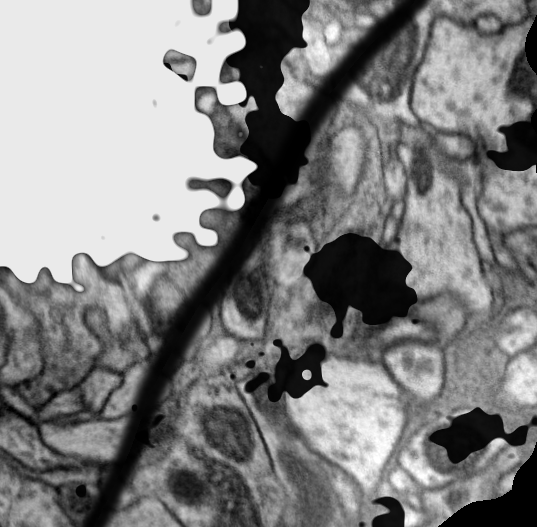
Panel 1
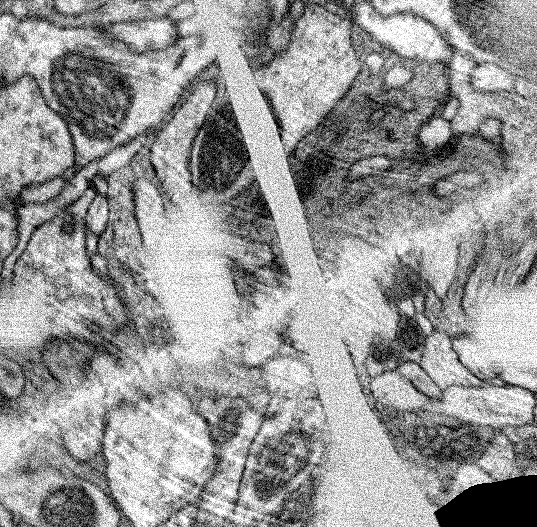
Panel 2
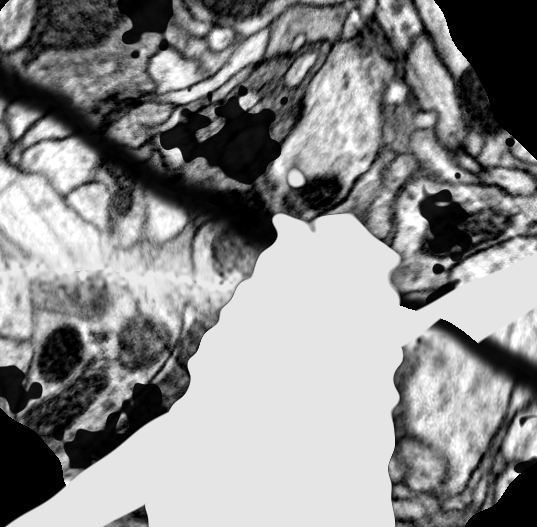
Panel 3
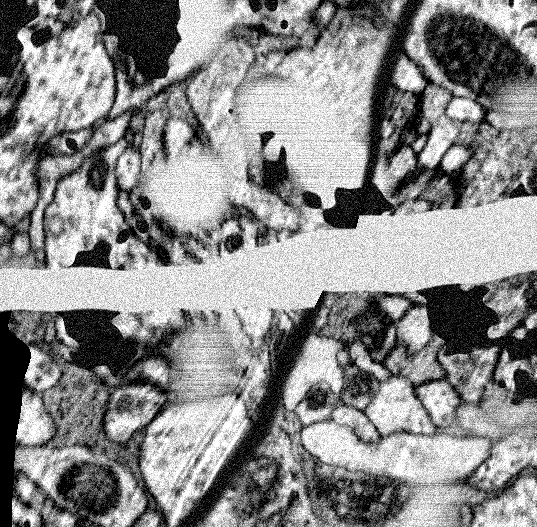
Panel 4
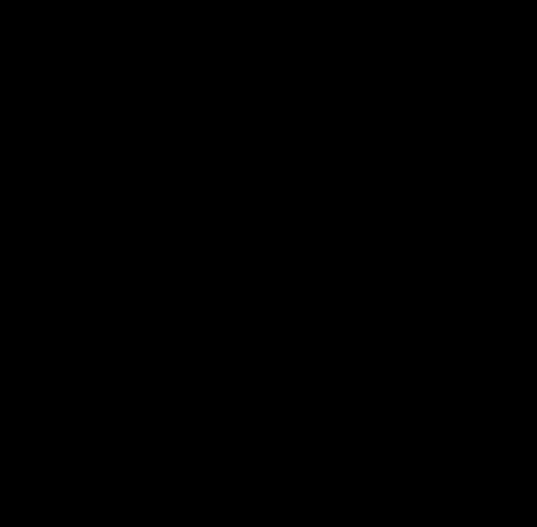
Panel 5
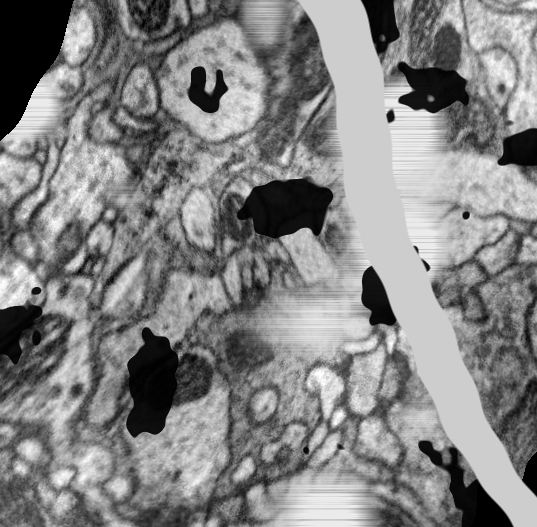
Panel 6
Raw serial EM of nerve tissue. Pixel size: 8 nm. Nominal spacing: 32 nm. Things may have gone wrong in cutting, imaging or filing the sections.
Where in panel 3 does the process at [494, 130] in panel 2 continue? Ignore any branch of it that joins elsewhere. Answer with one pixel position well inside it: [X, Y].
[176, 74]

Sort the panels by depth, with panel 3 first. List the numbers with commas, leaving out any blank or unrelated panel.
3, 6, 1, 4, 2

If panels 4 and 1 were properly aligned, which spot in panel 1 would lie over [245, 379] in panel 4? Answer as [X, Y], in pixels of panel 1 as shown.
[293, 332]

